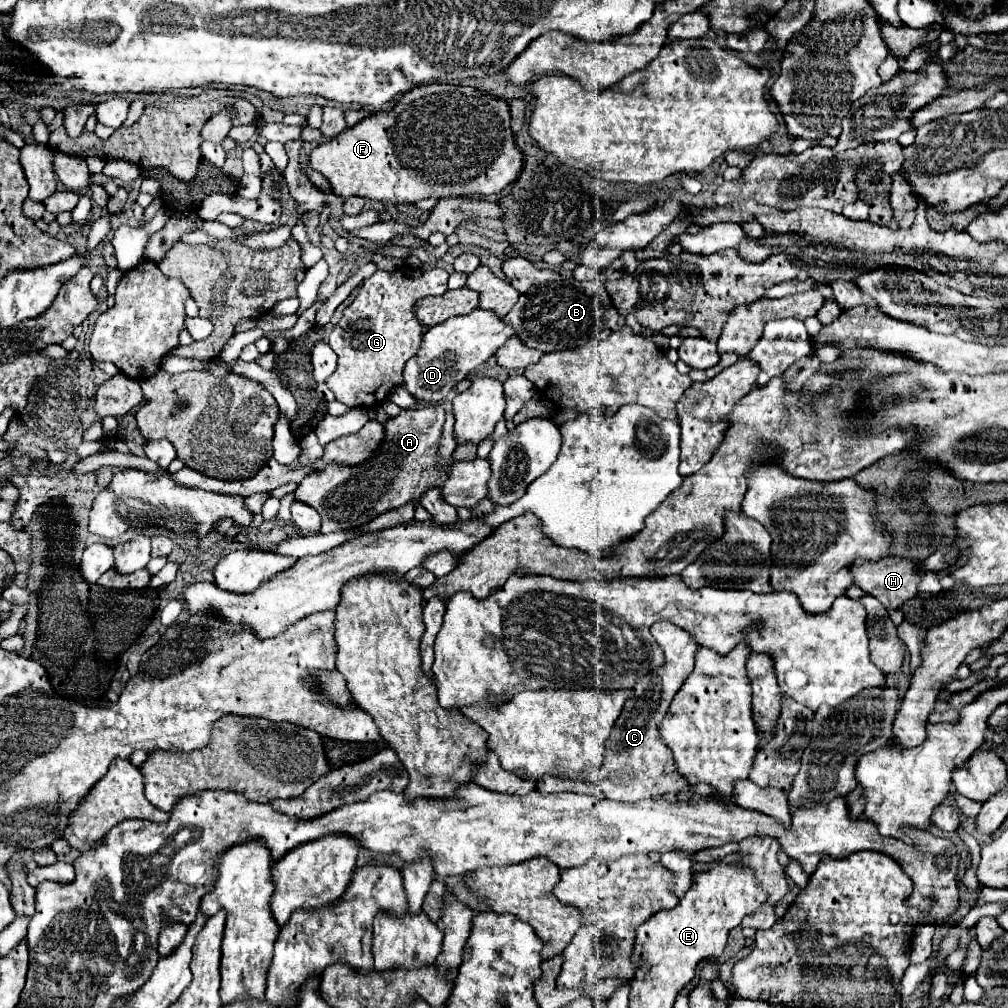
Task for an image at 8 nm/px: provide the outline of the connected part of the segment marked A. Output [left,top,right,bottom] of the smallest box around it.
[296,404,452,534]

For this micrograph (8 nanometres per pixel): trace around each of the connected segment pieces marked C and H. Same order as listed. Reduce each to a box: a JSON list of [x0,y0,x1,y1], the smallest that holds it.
[[594,622,700,802],[852,556,924,610]]

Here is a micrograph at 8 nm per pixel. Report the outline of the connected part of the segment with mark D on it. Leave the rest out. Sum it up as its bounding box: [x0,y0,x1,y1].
[404,310,514,402]

